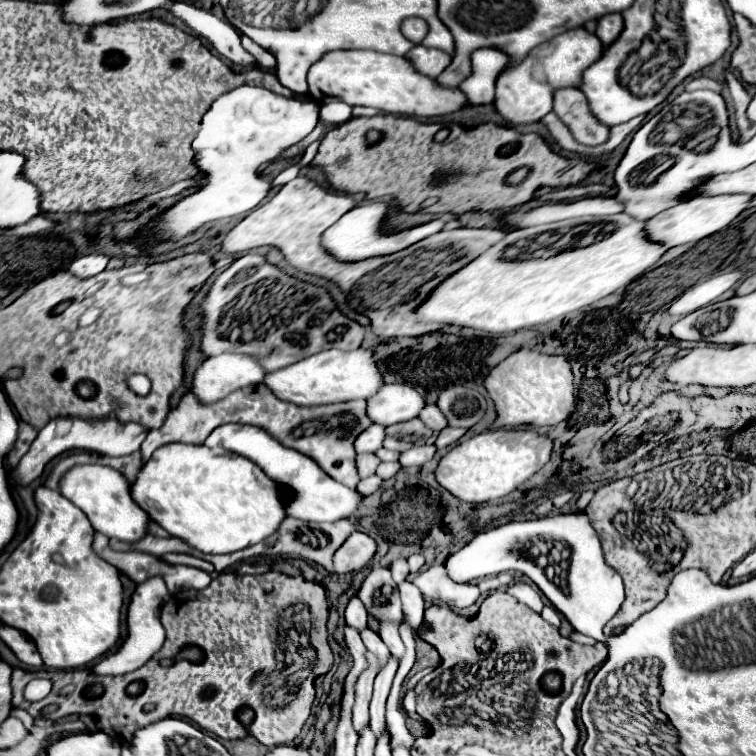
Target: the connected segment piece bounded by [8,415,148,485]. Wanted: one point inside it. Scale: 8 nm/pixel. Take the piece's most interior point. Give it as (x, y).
(109, 437)

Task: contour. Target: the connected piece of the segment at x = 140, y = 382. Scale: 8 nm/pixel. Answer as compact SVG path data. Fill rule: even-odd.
M134 375L134 377L130 377L130 379L128 379L128 385L130 385L130 389L136 391L138 395L146 395L146 393L150 391L150 381L148 381L148 377L144 377L144 375Z

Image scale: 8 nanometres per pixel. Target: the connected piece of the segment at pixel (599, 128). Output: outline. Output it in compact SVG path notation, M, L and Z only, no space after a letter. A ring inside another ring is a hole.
M560 89L554 97L554 113L570 127L576 141L584 145L600 145L608 139L608 127L600 125L588 109L588 99L580 89Z

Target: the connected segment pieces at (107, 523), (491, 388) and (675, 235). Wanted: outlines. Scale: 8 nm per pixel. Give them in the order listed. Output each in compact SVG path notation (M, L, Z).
M78 465L70 469L62 481L60 481L60 493L70 499L76 507L84 509L88 515L92 527L106 537L116 537L126 543L136 543L148 535L148 527L152 523L152 517L140 505L136 505L130 489L130 481L124 477L124 473L116 473L112 467L100 467L100 465Z
M520 349L496 365L486 377L486 389L498 411L492 429L520 425L550 427L566 421L578 405L578 387L570 361L564 355L544 355L536 349Z
M716 195L716 197L698 197L678 207L672 207L646 221L646 231L652 241L664 241L666 245L684 245L698 243L724 227L730 227L748 207L754 195Z

